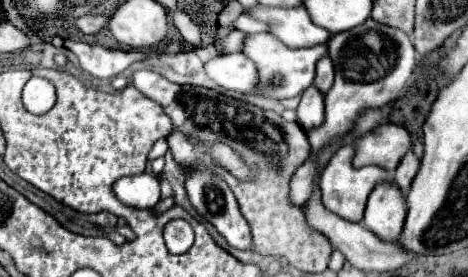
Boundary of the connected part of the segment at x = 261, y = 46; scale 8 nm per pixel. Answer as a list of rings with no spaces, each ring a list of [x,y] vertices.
[[[260,33],[260,35],[248,35],[244,43],[244,55],[254,59],[258,63],[258,75],[262,83],[260,95],[272,97],[272,99],[286,99],[286,97],[296,97],[304,89],[308,89],[314,81],[314,69],[316,61],[328,55],[328,45],[316,45],[308,49],[292,49],[284,45],[280,39],[276,39],[270,33]]]

